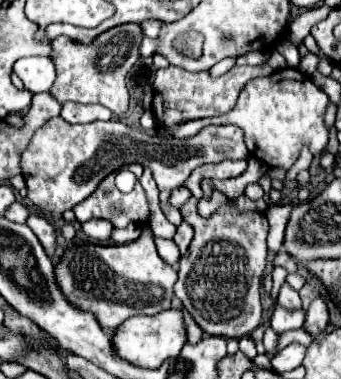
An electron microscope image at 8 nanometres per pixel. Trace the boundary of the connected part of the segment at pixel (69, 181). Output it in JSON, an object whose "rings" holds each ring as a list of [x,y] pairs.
{"rings":[[[61,116],[51,118],[45,126],[41,126],[33,142],[37,146],[47,144],[47,154],[21,154],[21,174],[27,184],[27,198],[47,212],[65,212],[79,204],[83,198],[93,194],[99,182],[115,168],[137,162],[149,166],[153,178],[161,190],[161,208],[169,222],[175,226],[181,224],[181,212],[169,204],[171,190],[179,188],[197,166],[209,162],[237,160],[247,158],[249,150],[245,146],[245,134],[233,124],[223,126],[207,126],[199,134],[175,140],[145,134],[143,130],[129,128],[123,122],[89,122],[89,124],[69,124]]]}

